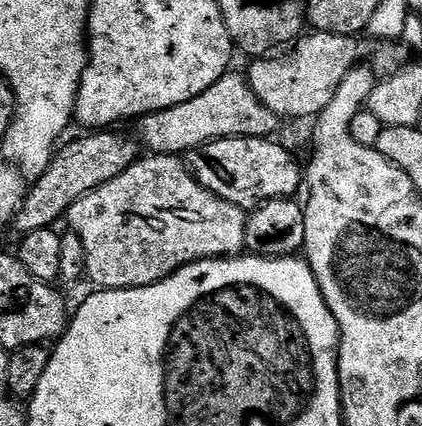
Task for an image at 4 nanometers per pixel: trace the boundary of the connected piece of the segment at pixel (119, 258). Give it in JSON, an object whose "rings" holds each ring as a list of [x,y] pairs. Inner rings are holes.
{"rings":[[[148,155],[136,160],[129,170],[117,178],[97,186],[76,200],[65,220],[70,231],[79,233],[85,246],[85,272],[99,290],[112,288],[144,288],[171,276],[178,268],[197,260],[217,260],[238,256],[244,251],[248,213],[205,190],[187,170],[178,155]]]}

